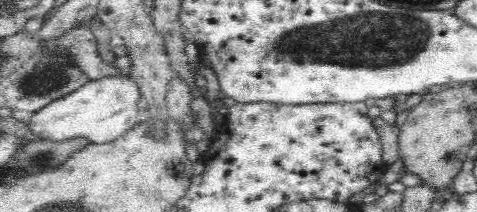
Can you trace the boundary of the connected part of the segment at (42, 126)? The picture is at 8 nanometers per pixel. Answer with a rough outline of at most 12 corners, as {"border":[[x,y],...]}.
{"border":[[128,75],[27,115],[32,135],[109,143],[141,120]]}

